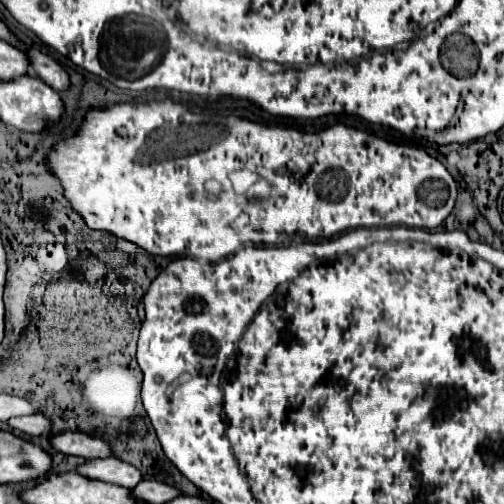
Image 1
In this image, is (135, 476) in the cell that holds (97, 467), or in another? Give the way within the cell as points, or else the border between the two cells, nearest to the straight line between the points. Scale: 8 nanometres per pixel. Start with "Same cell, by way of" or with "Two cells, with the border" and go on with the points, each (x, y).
Same cell, by way of (133, 481)

